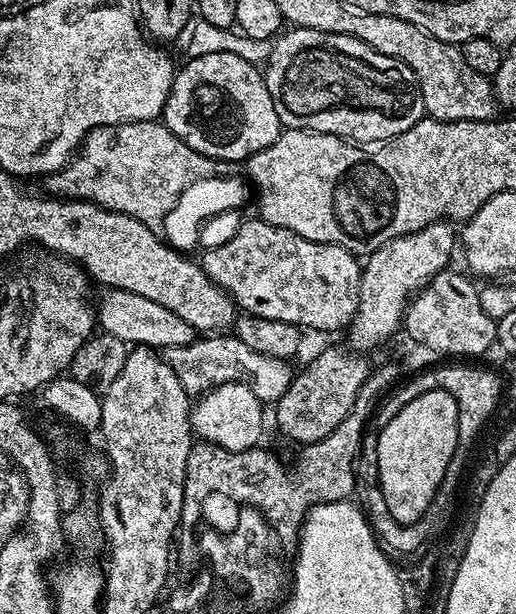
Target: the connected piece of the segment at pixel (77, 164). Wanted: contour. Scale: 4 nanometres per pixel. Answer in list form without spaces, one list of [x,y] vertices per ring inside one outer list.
[[[164,121],[124,122],[122,126],[100,126],[92,130],[67,165],[44,179],[44,189],[59,198],[94,202],[160,231],[164,218],[191,184],[211,177],[235,177],[242,170],[242,163],[208,158],[187,148],[179,136],[165,127]]]

